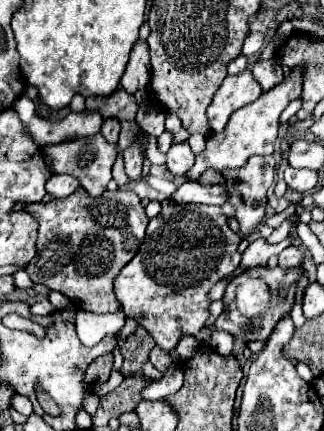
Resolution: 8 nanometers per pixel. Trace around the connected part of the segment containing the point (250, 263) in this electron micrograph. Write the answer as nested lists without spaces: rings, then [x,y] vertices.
[[[294,233],[288,235],[282,243],[278,245],[268,245],[264,239],[256,239],[252,241],[246,251],[242,253],[242,265],[246,269],[252,269],[252,267],[262,267],[266,265],[266,261],[272,257],[272,255],[278,255],[282,249],[286,249],[290,243],[294,241]]]

